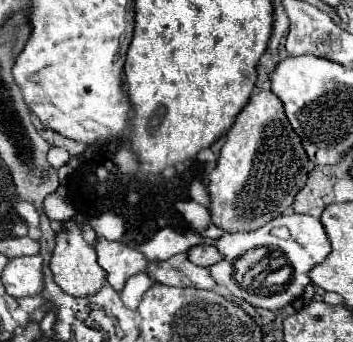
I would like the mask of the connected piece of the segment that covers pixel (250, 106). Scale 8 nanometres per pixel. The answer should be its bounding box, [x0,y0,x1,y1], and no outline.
[211,90,309,232]

